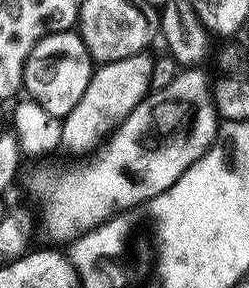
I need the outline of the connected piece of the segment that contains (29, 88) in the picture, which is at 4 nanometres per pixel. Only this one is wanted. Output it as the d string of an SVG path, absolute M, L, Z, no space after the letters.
M80 32L52 33L31 51L25 65L23 89L32 101L43 107L43 111L51 111L51 115L63 119L83 99L94 68L95 62L90 57Z

